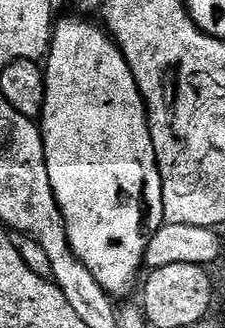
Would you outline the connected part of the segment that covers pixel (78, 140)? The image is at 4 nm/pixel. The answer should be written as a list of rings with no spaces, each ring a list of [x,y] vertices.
[[[65,17],[56,22],[53,39],[47,50],[47,60],[44,62],[45,71],[45,102],[41,108],[39,124],[41,138],[45,144],[45,162],[47,163],[47,175],[51,179],[51,187],[55,191],[57,206],[65,217],[65,229],[69,233],[69,242],[73,247],[77,258],[88,267],[99,284],[109,292],[110,297],[120,299],[125,297],[133,289],[137,281],[137,272],[145,265],[145,255],[149,251],[149,238],[151,231],[161,228],[166,220],[165,204],[163,203],[163,183],[161,182],[161,168],[157,162],[157,148],[153,142],[153,136],[149,130],[149,110],[142,97],[135,75],[123,55],[123,51],[117,46],[117,42],[100,24],[93,21],[84,21],[81,17]]]

